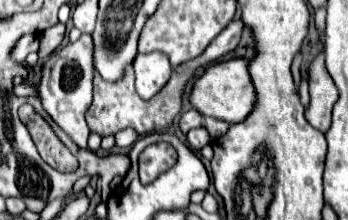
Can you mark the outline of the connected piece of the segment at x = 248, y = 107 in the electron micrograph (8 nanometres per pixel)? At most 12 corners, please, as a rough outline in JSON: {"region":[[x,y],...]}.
{"region":[[247,60],[207,66],[189,102],[229,124],[255,104]]}

